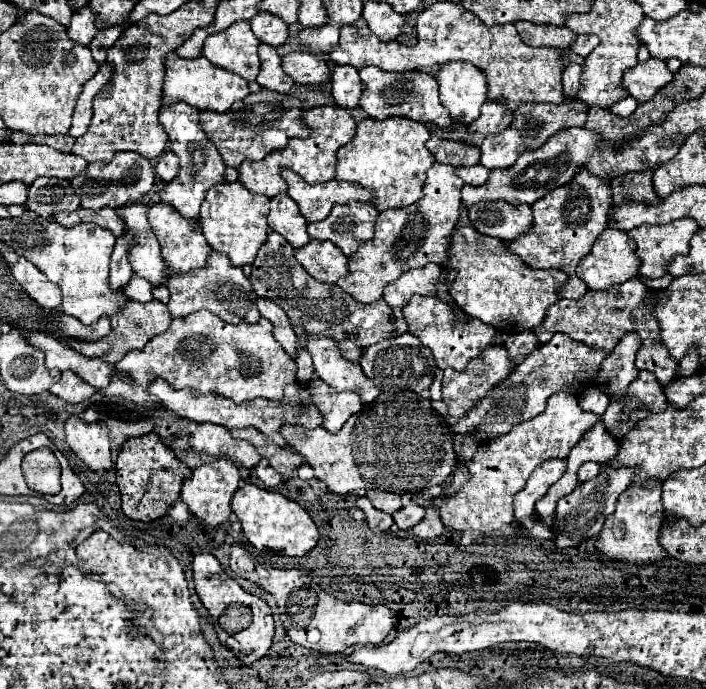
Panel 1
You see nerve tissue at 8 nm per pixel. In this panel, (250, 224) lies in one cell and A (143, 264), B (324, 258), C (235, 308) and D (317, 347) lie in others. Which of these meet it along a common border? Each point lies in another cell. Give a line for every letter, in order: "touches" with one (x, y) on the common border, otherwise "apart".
A: apart
B: apart
C: touches (227, 256)
D: apart

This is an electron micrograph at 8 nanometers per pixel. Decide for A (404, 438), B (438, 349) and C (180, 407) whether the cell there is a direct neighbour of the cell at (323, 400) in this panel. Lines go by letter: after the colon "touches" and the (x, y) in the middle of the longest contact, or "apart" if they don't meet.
A: touches (343, 425)
B: apart
C: touches (315, 404)

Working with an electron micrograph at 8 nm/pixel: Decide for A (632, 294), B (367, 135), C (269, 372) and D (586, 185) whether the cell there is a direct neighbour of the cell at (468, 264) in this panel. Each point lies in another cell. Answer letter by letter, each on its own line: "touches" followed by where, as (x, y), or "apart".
A: touches (544, 314)
B: apart
C: apart
D: touches (539, 268)

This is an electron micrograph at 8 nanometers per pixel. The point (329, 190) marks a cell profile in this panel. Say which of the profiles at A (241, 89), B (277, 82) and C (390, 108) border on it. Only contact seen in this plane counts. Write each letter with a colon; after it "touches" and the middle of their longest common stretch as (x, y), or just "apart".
A: apart
B: apart
C: apart

